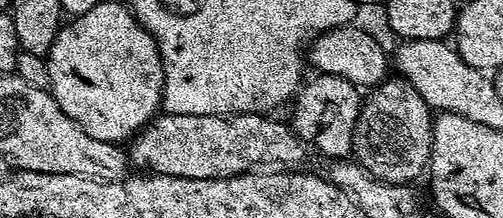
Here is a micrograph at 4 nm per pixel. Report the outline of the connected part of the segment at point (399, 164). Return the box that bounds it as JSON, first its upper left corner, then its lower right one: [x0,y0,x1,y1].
[352,76,433,184]

